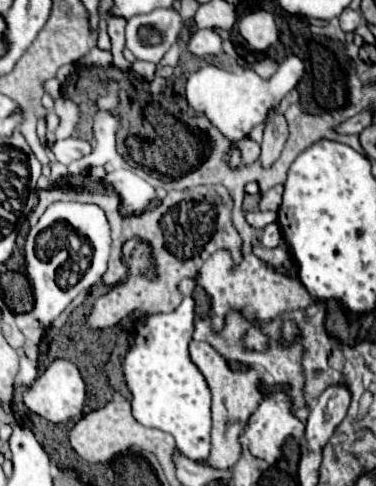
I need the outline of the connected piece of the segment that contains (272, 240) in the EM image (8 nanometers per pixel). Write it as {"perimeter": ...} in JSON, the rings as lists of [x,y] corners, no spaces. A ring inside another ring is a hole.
{"perimeter":[[[272,223],[272,225],[264,227],[264,231],[262,231],[262,239],[260,239],[262,247],[266,247],[266,249],[278,247],[280,241],[282,241],[282,233],[278,231],[278,223]]]}

